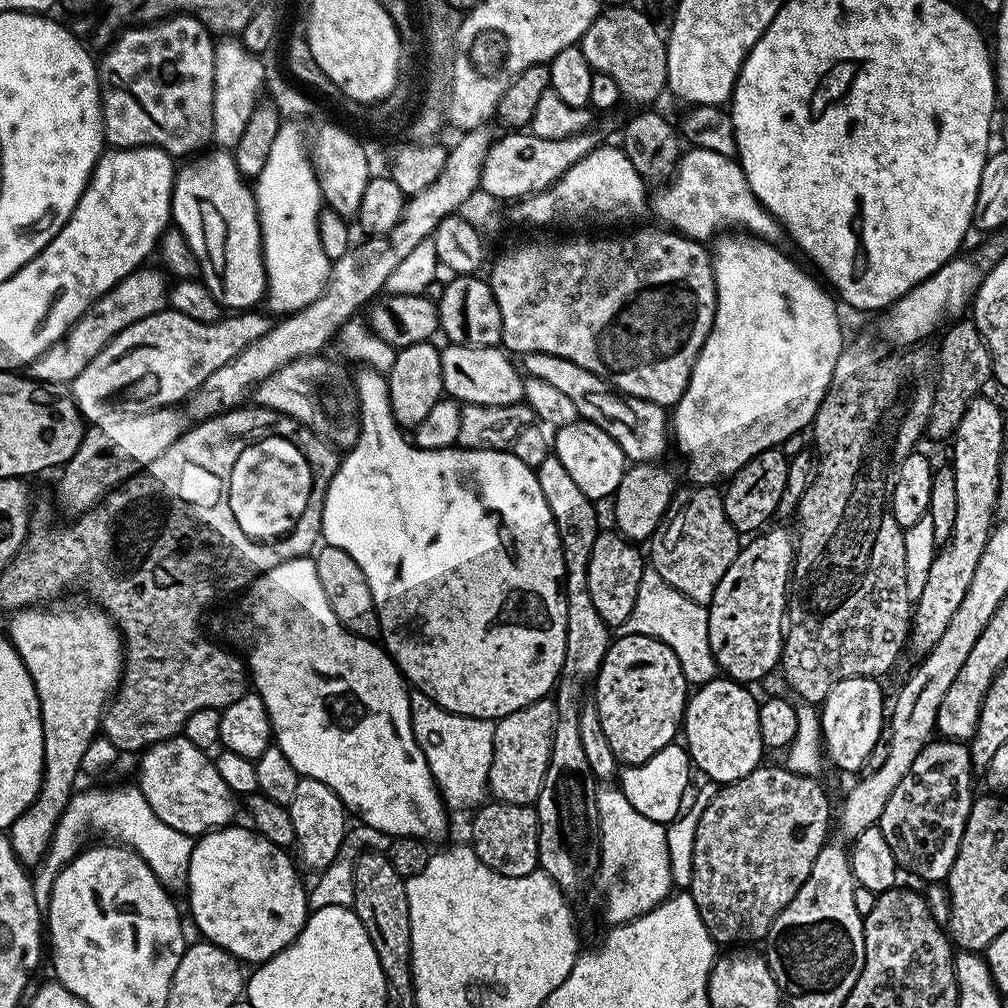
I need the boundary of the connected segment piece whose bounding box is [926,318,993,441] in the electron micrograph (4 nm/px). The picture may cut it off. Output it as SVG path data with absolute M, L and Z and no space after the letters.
M957 319L943 333L943 336L944 341L940 344L940 352L938 351L936 401L928 419L926 432L929 437L932 435L936 440L946 439L945 441L947 441L962 422L962 414L966 414L970 402L983 393L980 391L987 386L988 380L990 384L993 375L992 354L978 330L978 326L971 319Z

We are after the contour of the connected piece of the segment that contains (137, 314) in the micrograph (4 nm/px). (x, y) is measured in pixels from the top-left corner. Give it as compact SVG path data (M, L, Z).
M141 266L134 269L130 275L116 283L110 291L102 294L102 298L95 300L82 314L82 318L78 318L78 322L74 322L74 326L65 336L58 342L54 342L54 346L50 346L50 350L46 350L38 358L34 358L34 362L27 364L27 375L31 376L33 380L42 381L44 384L71 385L72 380L78 378L78 374L82 374L82 370L86 370L86 366L90 366L90 362L94 362L94 358L98 358L100 351L102 351L119 332L126 330L126 326L130 326L134 322L142 322L142 318L150 318L150 314L158 314L159 312L165 311L165 309L169 307L169 277L165 275L159 267L156 267L157 269L148 267L149 266Z

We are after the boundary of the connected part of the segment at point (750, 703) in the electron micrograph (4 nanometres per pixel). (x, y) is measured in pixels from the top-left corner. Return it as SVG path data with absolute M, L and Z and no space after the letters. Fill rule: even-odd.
M717 678L699 685L684 706L683 743L695 771L709 776L713 785L723 786L738 778L746 778L746 774L761 767L760 755L765 755L766 749L758 730L760 704L748 691L737 681Z

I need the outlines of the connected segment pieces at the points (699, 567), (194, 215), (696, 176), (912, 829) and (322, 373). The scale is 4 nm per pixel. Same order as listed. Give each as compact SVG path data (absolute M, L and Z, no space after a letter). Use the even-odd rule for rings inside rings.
M681 487L672 497L660 525L656 527L656 533L650 541L650 566L655 572L662 574L662 578L666 578L666 582L670 582L674 590L707 606L718 582L722 582L722 574L730 570L730 562L734 562L734 558L740 553L742 540L736 527L726 518L724 498L719 487L687 487Z
M215 151L189 159L189 164L177 171L171 223L186 234L186 242L190 242L190 250L200 263L202 282L221 309L252 310L265 299L268 286L256 197L249 181L239 172L233 153Z
M689 147L680 157L675 176L655 191L650 208L653 213L656 211L660 219L657 221L691 240L708 242L729 230L743 230L769 242L779 241L782 236L780 223L760 205L754 190L750 190L750 182L746 182L746 174L733 157Z
M934 738L924 747L922 754L914 758L914 766L906 770L906 778L902 778L894 794L890 794L890 802L886 802L886 810L882 810L878 825L890 845L897 865L903 871L905 868L906 871L913 872L920 880L932 880L928 882L947 881L958 854L958 846L962 842L962 830L966 830L966 818L972 809L972 775L974 769L969 745L958 740Z
M324 354L306 356L282 366L270 378L266 378L254 389L255 403L261 408L273 408L276 412L286 414L298 422L302 422L314 434L321 436L337 450L347 450L358 442L360 433L360 404L356 400L356 389L353 377L336 360L327 360Z

